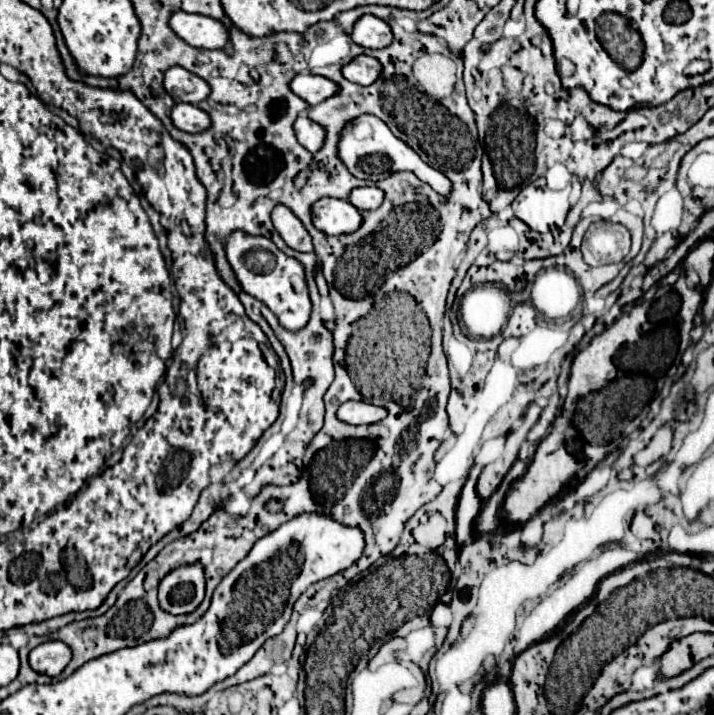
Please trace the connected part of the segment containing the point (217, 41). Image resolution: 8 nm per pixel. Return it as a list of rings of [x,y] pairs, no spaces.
[[[176,11],[170,17],[170,29],[198,49],[222,49],[228,45],[228,29],[206,15]]]

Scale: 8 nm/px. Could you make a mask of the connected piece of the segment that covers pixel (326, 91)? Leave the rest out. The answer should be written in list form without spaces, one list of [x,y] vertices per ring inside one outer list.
[[[308,73],[308,75],[296,75],[290,81],[290,91],[298,95],[302,101],[306,101],[308,105],[318,105],[330,95],[334,95],[338,91],[338,85],[328,81],[326,77]]]

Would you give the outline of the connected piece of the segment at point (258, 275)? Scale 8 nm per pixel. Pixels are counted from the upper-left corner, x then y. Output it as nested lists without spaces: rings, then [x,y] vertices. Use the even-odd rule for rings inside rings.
[[[234,231],[226,241],[226,259],[242,285],[242,289],[262,301],[280,321],[282,327],[296,331],[308,323],[310,317],[310,297],[304,279],[304,267],[300,261],[284,255],[270,239],[262,235],[248,235],[244,231]]]

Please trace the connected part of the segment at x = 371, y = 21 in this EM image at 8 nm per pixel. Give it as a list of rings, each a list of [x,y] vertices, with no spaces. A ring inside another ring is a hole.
[[[362,15],[354,23],[350,37],[360,47],[368,47],[368,49],[382,49],[382,47],[392,43],[390,27],[374,15]]]

